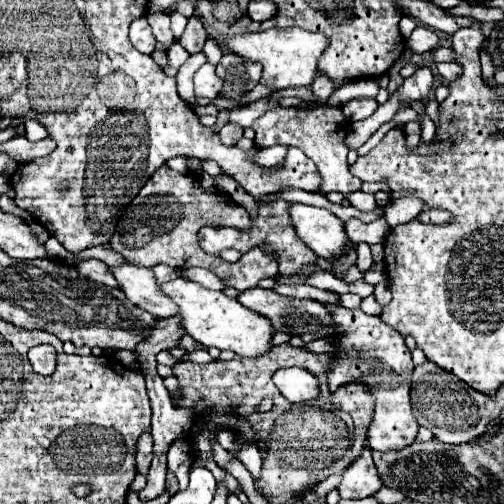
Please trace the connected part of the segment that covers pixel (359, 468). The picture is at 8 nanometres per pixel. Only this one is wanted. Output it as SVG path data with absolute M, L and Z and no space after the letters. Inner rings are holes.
M364 448L362 456L348 466L348 470L344 470L344 480L340 482L338 490L342 498L366 498L374 496L382 486L384 484L372 462L372 450Z

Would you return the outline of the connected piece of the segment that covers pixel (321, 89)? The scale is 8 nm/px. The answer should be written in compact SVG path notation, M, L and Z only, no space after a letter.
M320 74L318 78L316 78L316 82L312 84L312 90L314 90L314 94L316 96L320 96L320 98L328 98L332 92L336 92L340 86L338 84L334 84L328 76L324 76L324 74Z

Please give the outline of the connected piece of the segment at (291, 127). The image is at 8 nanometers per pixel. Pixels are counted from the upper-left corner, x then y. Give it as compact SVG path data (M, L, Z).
M262 98L258 102L250 102L238 110L234 110L236 122L244 128L254 128L256 144L258 146L274 146L274 144L292 144L298 146L308 158L314 160L320 176L322 176L322 190L320 194L340 192L350 194L360 190L360 180L350 174L346 164L348 148L344 144L346 138L346 116L338 106L316 106L308 104L306 108L284 108L274 98Z

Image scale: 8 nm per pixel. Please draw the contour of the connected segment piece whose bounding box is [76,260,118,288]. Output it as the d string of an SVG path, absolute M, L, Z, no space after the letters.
M84 260L84 262L76 264L76 268L80 268L80 272L82 272L84 276L94 278L96 282L102 282L102 284L106 284L106 286L118 288L116 278L112 276L112 272L110 272L100 260Z

